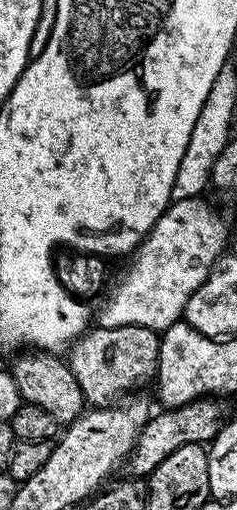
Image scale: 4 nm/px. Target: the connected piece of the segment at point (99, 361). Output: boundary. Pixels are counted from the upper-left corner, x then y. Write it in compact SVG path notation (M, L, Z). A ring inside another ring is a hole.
M97 326L81 335L67 351L67 361L86 403L100 408L118 401L120 394L154 377L161 339L158 331L146 326Z

